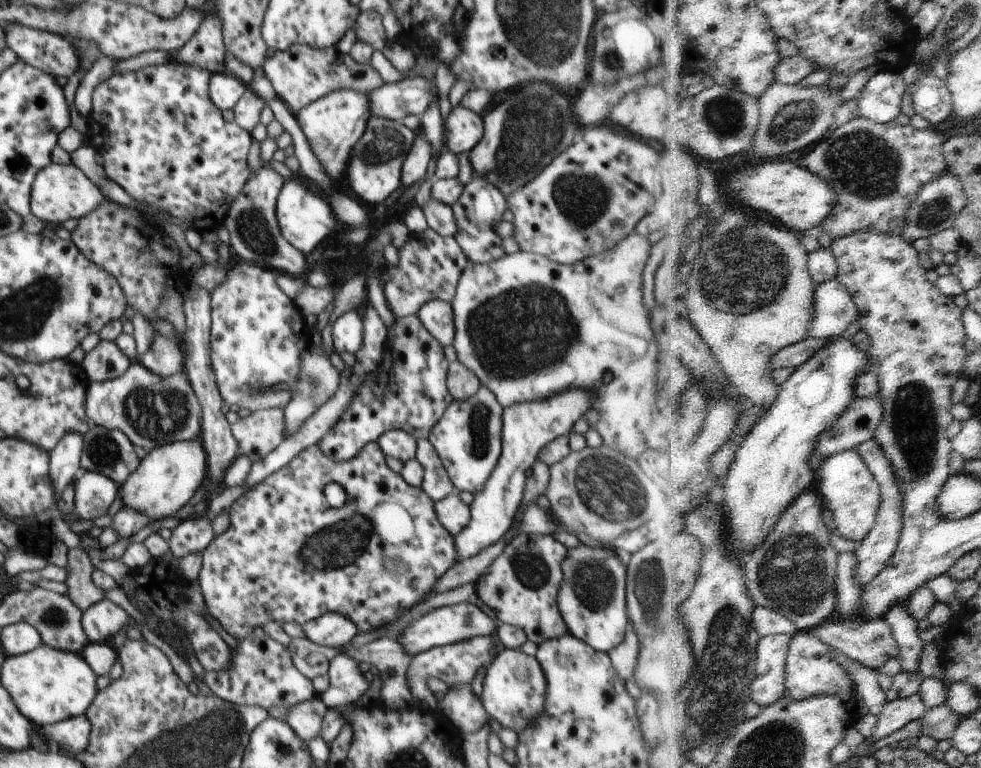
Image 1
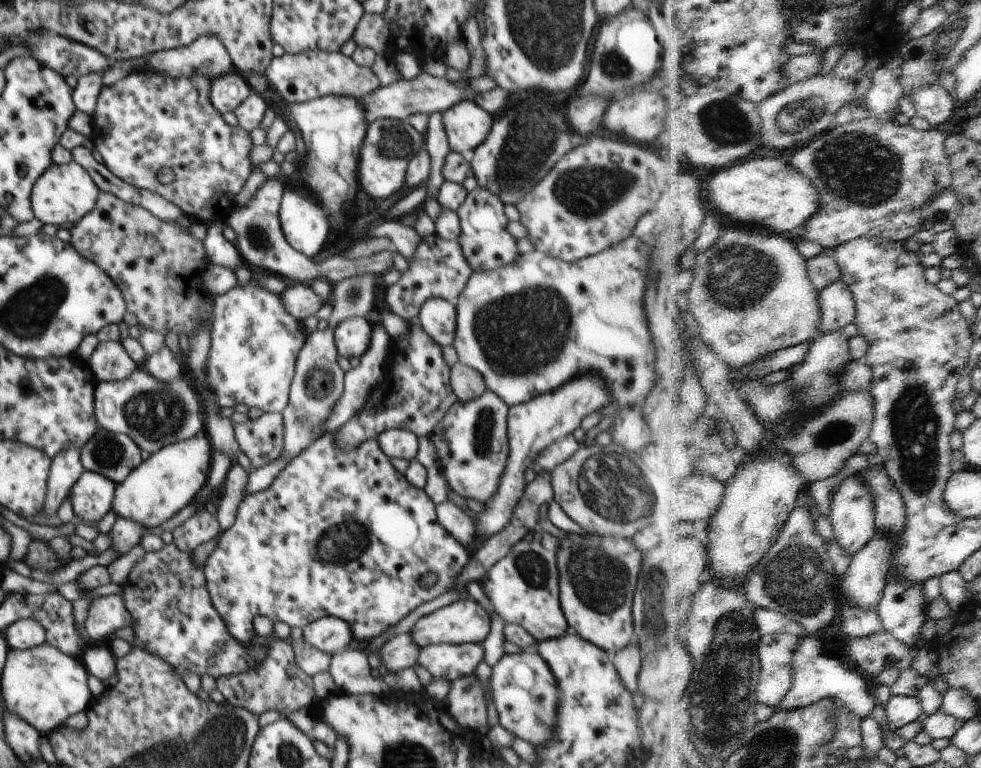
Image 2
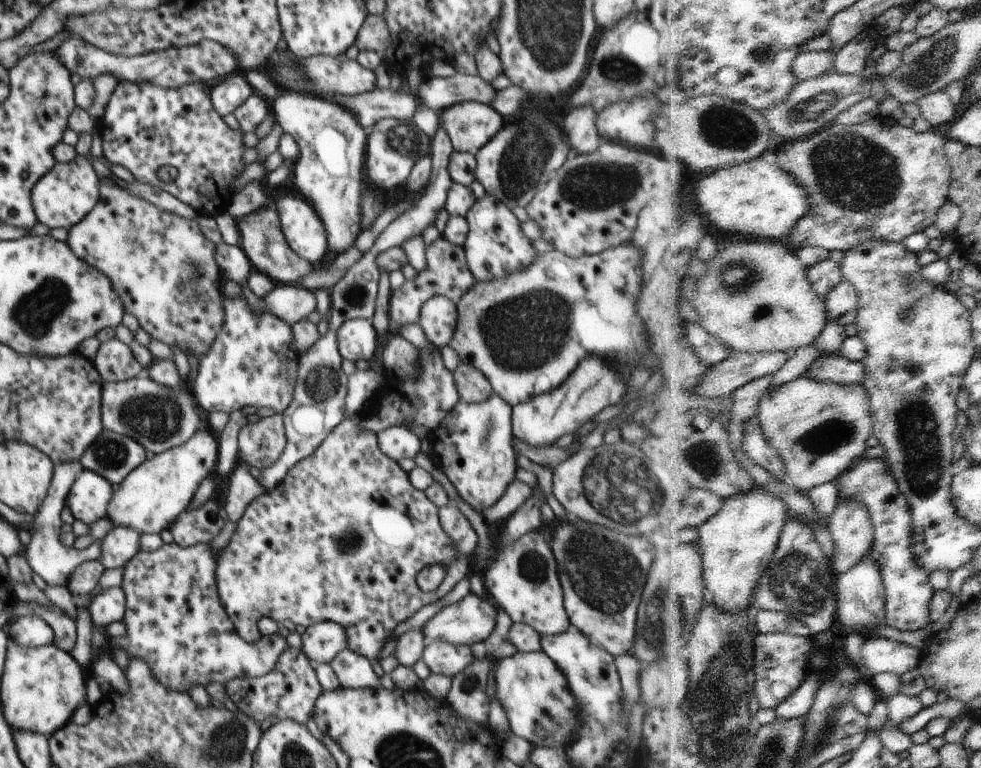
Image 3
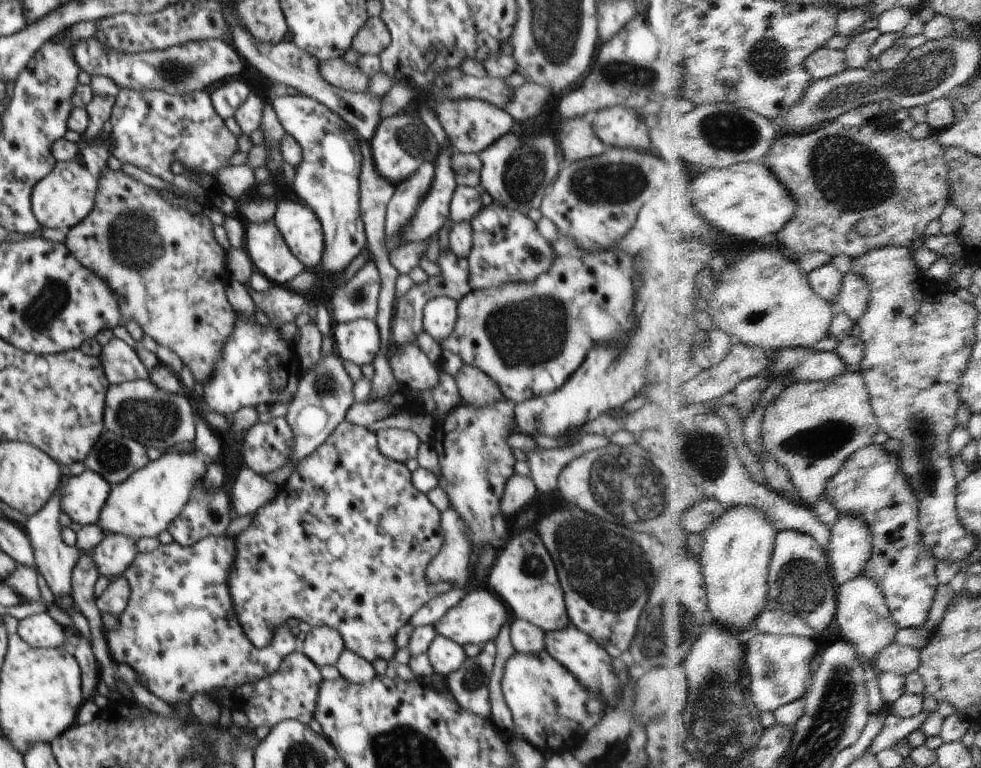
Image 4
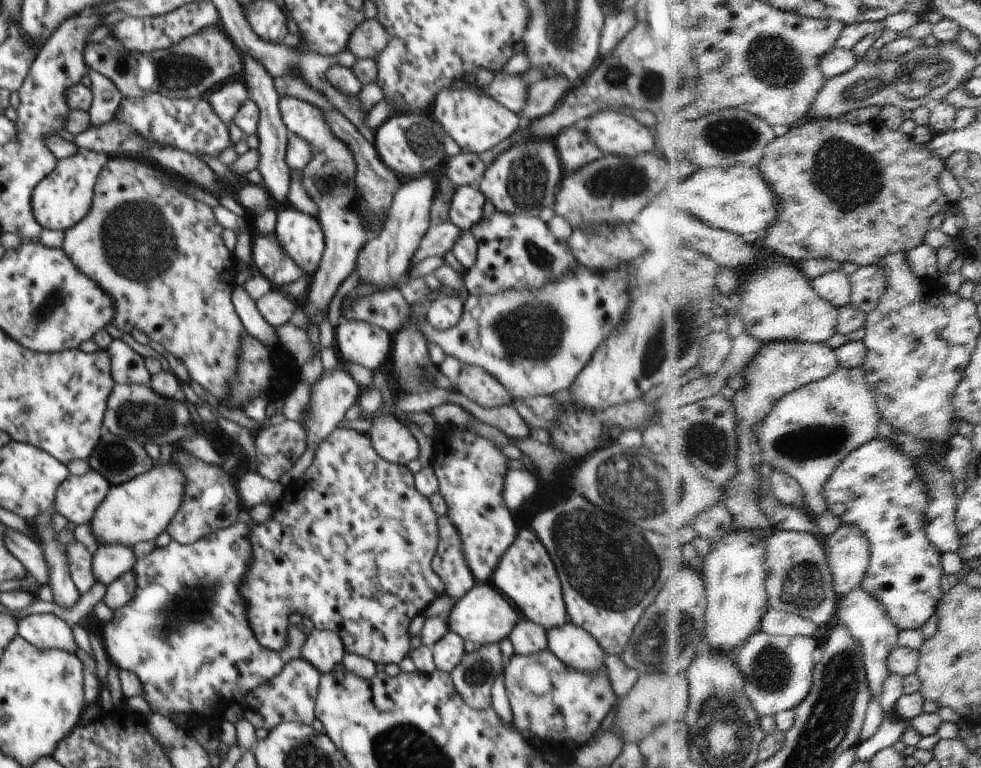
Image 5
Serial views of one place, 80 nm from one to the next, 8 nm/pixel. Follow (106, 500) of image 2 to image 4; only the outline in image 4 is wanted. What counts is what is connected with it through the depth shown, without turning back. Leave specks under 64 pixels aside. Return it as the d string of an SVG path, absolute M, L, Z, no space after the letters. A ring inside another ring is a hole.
M89 469L80 476L66 475L63 482L60 488L62 512L66 512L73 522L84 526L98 522L111 485Z

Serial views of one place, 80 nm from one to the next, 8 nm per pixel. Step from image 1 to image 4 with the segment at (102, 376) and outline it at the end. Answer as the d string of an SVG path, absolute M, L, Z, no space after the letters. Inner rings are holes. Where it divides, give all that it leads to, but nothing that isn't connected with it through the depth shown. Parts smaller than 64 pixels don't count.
M116 337L101 347L98 358L102 362L104 376L111 384L149 380L149 370L142 364L134 348Z

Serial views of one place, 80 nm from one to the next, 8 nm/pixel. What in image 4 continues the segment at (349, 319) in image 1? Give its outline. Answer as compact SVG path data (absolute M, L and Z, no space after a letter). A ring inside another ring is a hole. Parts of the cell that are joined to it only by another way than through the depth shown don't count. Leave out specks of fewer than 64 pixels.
M357 319L350 322L333 324L332 337L336 351L342 360L349 360L356 365L376 364L374 356L380 350L380 332L374 321Z

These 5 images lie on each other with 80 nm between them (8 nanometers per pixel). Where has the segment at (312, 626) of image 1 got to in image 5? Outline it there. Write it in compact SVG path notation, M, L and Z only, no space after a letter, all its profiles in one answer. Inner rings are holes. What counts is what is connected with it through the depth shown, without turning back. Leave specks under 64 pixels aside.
M313 628L301 648L301 658L307 660L321 673L334 671L334 666L340 664L345 656L345 648L342 639L332 631Z

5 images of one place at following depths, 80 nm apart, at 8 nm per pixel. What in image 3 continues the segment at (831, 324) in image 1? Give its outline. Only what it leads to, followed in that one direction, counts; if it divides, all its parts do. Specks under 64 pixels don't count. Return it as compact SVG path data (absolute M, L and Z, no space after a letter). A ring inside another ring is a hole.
M844 280L834 292L826 298L830 314L830 322L838 322L844 326L855 324L861 314L861 294L854 284Z

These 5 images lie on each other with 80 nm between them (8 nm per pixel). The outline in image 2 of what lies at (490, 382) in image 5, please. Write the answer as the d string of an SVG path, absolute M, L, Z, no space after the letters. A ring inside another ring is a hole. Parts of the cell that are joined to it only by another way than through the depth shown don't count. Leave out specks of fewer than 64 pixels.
M460 362L451 367L450 381L458 401L464 403L478 399L488 390L484 378Z

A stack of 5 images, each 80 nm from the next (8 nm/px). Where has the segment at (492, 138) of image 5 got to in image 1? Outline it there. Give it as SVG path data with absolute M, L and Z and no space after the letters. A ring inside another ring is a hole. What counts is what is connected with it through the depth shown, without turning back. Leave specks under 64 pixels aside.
M456 106L446 118L446 149L453 154L469 152L484 136L482 115Z

